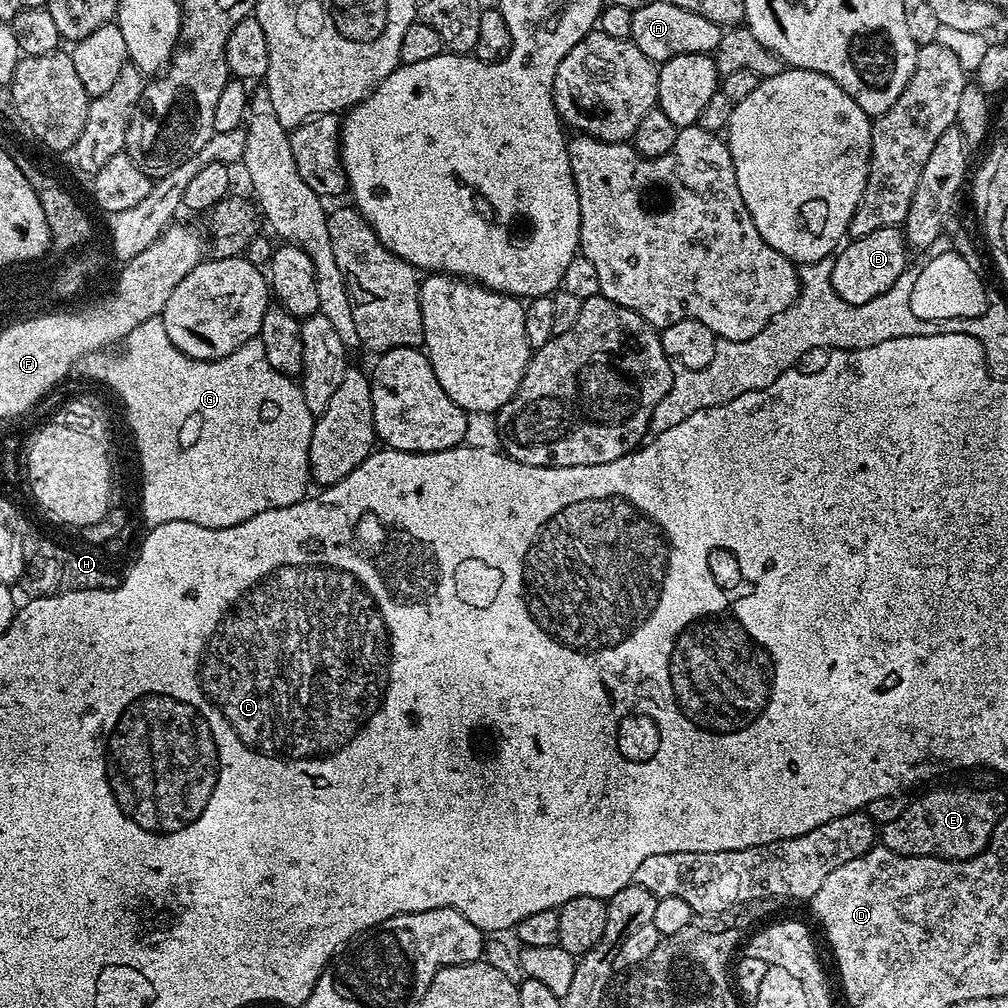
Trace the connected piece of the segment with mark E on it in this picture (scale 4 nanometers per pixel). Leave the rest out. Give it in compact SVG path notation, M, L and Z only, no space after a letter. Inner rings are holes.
M936 788L917 800L909 799L902 814L883 825L883 847L903 856L937 856L943 860L969 860L988 845L994 826L1006 815L996 792L988 788Z

